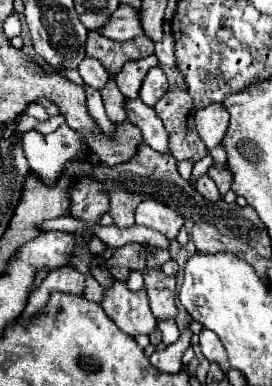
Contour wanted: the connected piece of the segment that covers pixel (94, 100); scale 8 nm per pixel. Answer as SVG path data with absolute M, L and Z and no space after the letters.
M83 87L83 89L85 89L85 95L87 95L87 107L89 107L91 117L99 123L99 127L103 129L105 135L113 135L113 123L105 115L105 107L103 107L103 101L101 101L101 93L95 91L95 89L91 89L91 87Z

